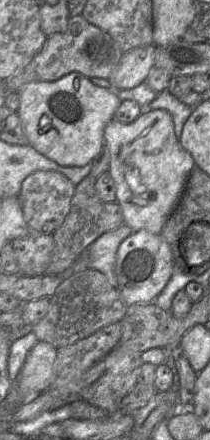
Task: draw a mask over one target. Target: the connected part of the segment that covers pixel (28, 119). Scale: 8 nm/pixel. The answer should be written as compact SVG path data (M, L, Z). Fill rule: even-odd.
M71 72L56 81L22 86L17 114L29 145L60 166L82 167L93 161L104 145L104 129L121 100L113 89L96 86L86 76Z

